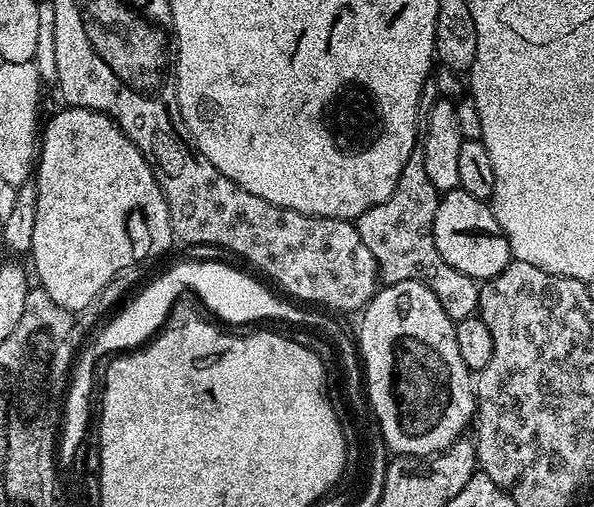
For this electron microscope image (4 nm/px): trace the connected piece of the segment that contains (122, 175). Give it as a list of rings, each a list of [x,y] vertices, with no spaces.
[[[66,106],[65,111],[57,111],[49,119],[49,124],[44,124],[43,130],[39,135],[39,154],[35,160],[35,182],[37,185],[37,212],[35,213],[35,237],[33,238],[33,258],[32,270],[35,272],[35,279],[39,286],[55,301],[58,305],[63,305],[74,313],[82,312],[85,307],[91,305],[92,298],[95,297],[111,280],[111,277],[118,273],[119,269],[124,269],[136,263],[144,264],[147,259],[153,259],[156,255],[161,255],[172,243],[175,243],[173,234],[173,222],[169,206],[165,200],[165,191],[159,184],[151,165],[145,160],[145,154],[137,148],[125,136],[120,127],[113,122],[107,115],[100,115],[98,111],[88,111],[82,107]]]

